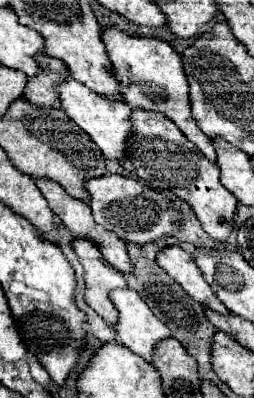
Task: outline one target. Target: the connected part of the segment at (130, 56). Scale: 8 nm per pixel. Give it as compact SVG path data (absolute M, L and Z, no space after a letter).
M114 28L104 30L104 44L112 60L112 66L120 78L126 104L130 104L132 108L162 112L184 132L184 136L190 142L194 142L200 148L200 152L210 162L216 162L212 140L204 136L204 132L198 128L196 120L192 118L192 110L190 110L192 104L188 102L188 80L184 74L182 58L172 50L172 46L158 38L134 38Z

